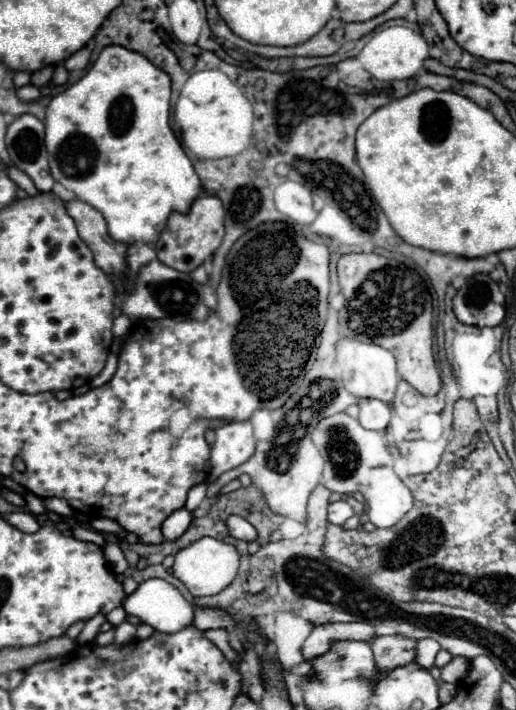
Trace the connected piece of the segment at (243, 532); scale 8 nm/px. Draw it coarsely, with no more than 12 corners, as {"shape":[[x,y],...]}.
{"shape":[[230,516],[230,536],[244,542],[258,540],[258,530],[242,516]]}

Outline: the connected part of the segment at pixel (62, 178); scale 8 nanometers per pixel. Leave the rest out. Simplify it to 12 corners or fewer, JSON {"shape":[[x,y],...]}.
{"shape":[[112,44],[46,108],[52,178],[156,242],[200,178],[170,80]]}

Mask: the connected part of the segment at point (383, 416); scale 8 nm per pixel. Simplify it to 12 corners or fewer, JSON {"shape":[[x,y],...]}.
{"shape":[[362,398],[360,424],[384,430],[392,408],[380,400]]}

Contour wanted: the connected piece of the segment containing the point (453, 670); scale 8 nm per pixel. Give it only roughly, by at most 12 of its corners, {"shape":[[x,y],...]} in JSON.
{"shape":[[452,658],[440,672],[442,682],[458,684],[470,668],[466,658]]}

